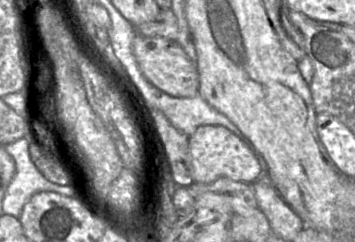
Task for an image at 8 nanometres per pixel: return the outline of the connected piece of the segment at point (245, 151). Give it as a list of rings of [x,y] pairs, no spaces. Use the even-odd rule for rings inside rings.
[[[204,125],[188,137],[191,177],[195,183],[212,183],[220,178],[253,183],[262,175],[261,163],[253,149],[241,138],[219,125]]]

